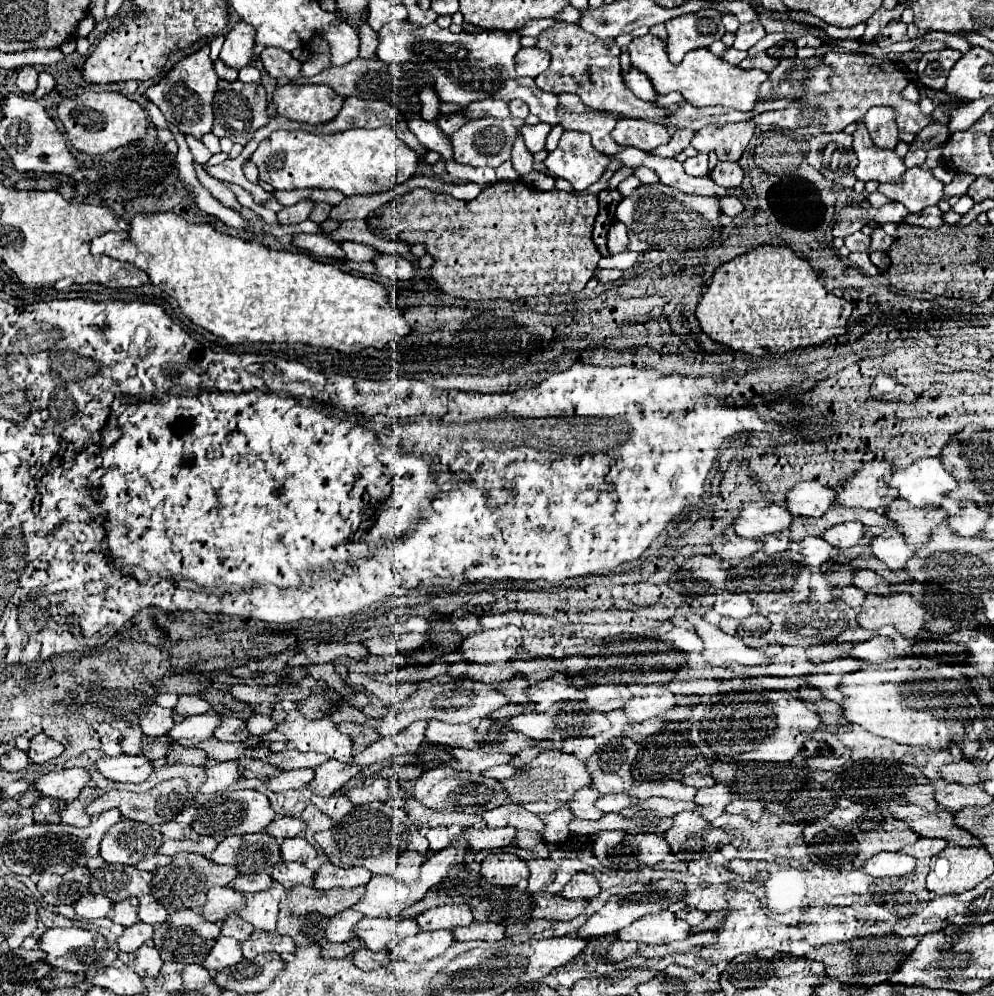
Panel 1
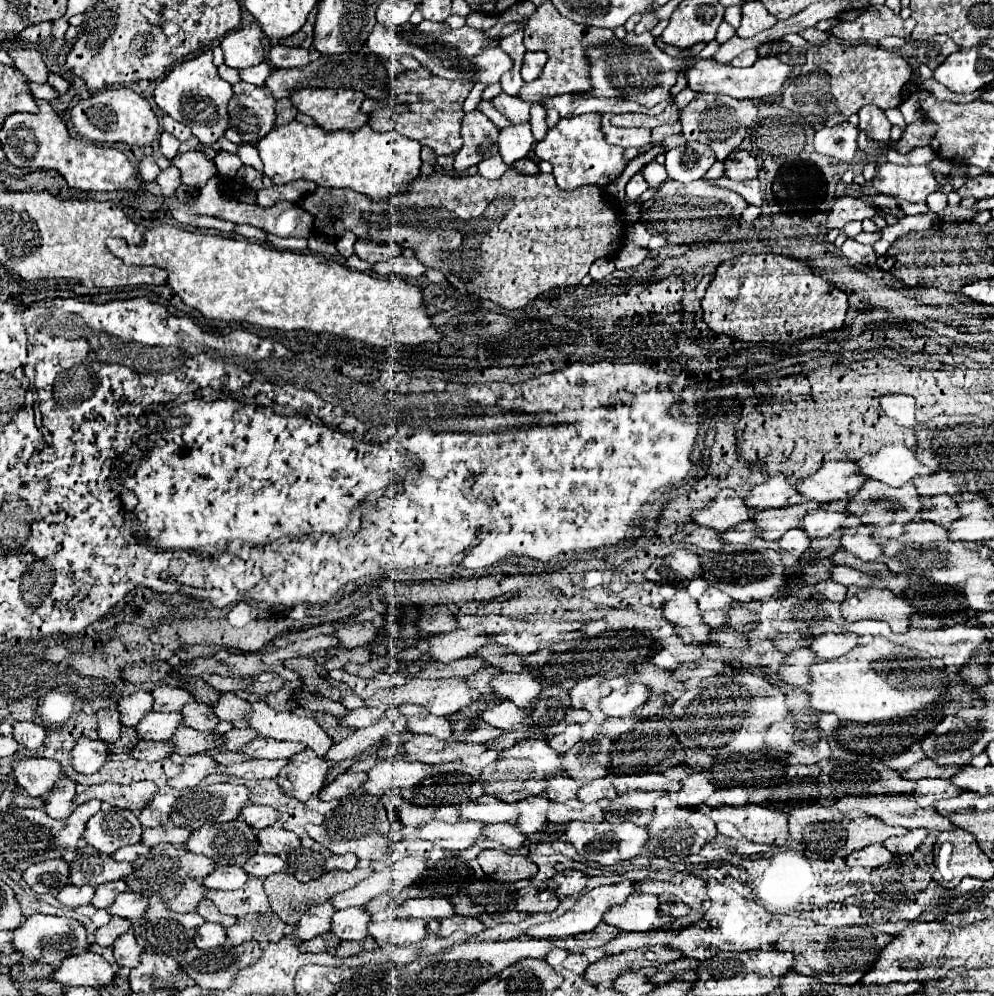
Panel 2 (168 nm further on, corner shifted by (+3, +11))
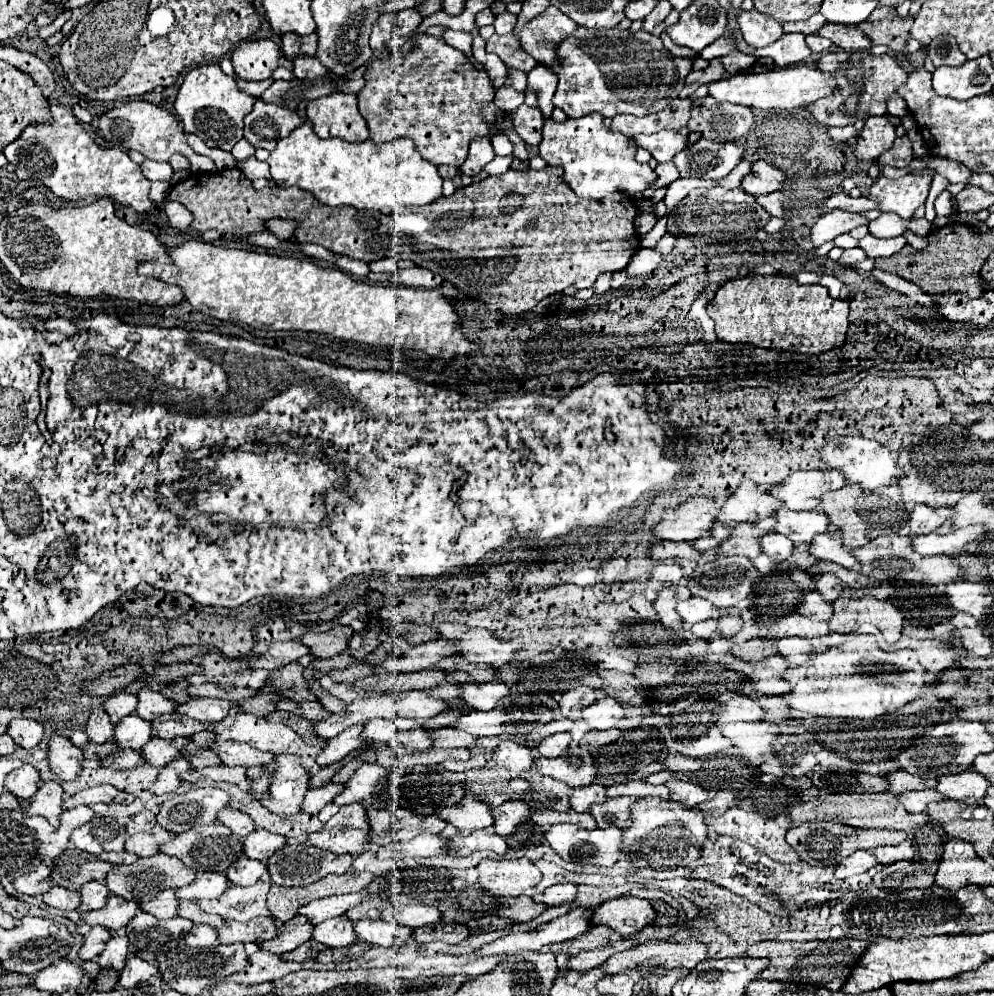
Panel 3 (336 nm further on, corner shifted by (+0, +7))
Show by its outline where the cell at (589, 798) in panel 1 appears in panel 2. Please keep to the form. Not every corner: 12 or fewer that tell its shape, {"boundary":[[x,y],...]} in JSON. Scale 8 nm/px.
{"boundary":[[555,774],[541,796],[561,804],[577,802],[577,780]]}

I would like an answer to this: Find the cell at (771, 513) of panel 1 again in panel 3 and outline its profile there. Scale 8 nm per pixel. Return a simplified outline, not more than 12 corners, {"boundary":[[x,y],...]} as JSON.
{"boundary":[[692,498],[664,512],[662,540],[696,540],[716,524],[712,502]]}

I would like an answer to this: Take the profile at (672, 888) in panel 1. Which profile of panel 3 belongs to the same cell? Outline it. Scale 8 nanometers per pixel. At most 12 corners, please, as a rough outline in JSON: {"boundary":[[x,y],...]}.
{"boundary":[[574,908],[536,930],[506,934],[480,954],[542,950],[590,930],[588,908]]}

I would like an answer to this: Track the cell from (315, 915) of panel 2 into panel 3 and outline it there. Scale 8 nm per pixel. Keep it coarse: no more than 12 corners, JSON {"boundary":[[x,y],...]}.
{"boundary":[[296,916],[282,924],[272,942],[260,942],[274,954],[284,954],[310,940],[314,924]]}

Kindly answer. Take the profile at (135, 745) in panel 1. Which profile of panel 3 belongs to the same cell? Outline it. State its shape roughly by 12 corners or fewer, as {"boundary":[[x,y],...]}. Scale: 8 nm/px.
{"boundary":[[106,712],[88,718],[86,734],[104,744],[114,738],[114,724]]}

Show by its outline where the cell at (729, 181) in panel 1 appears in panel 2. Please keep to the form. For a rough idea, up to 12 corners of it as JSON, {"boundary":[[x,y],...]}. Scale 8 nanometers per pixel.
{"boundary":[[749,152],[725,160],[727,178],[753,180],[759,166]]}

